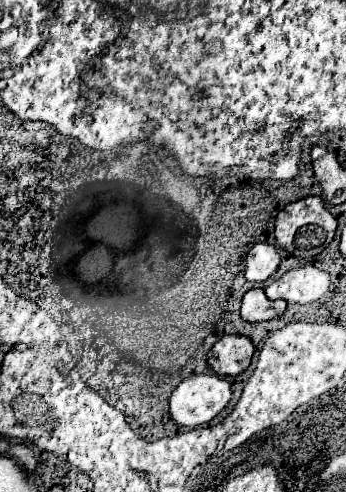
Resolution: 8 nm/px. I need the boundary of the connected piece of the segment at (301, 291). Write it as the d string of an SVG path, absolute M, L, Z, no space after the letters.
M302 265L286 271L280 279L264 287L268 299L284 299L288 303L312 303L330 287L330 275L314 265Z

